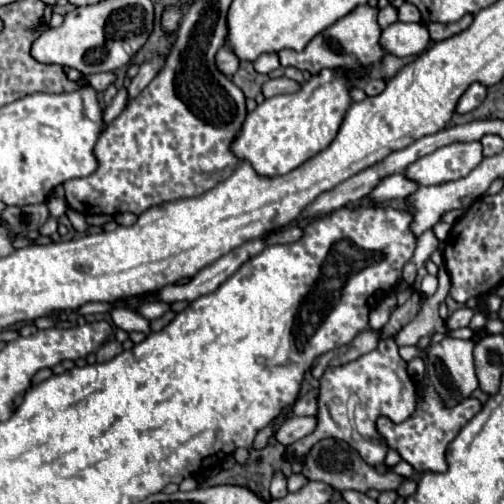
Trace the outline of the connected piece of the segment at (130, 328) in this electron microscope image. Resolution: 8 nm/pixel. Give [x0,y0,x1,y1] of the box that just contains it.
[110,307,151,335]

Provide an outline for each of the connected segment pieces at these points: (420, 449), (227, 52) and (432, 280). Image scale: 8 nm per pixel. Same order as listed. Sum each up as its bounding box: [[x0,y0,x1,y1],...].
[[377,382,481,474],[217,44,239,76],[421,274,437,298]]

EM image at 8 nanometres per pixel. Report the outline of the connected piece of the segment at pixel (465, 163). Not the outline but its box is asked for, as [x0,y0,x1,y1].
[405,142,483,186]

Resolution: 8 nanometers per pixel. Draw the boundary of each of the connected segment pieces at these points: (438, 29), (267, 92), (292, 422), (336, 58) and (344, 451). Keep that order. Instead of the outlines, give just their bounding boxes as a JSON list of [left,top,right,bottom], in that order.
[[427,14,473,42],[261,76,299,98],[277,416,317,446],[279,4,383,74],[303,438,405,492]]

